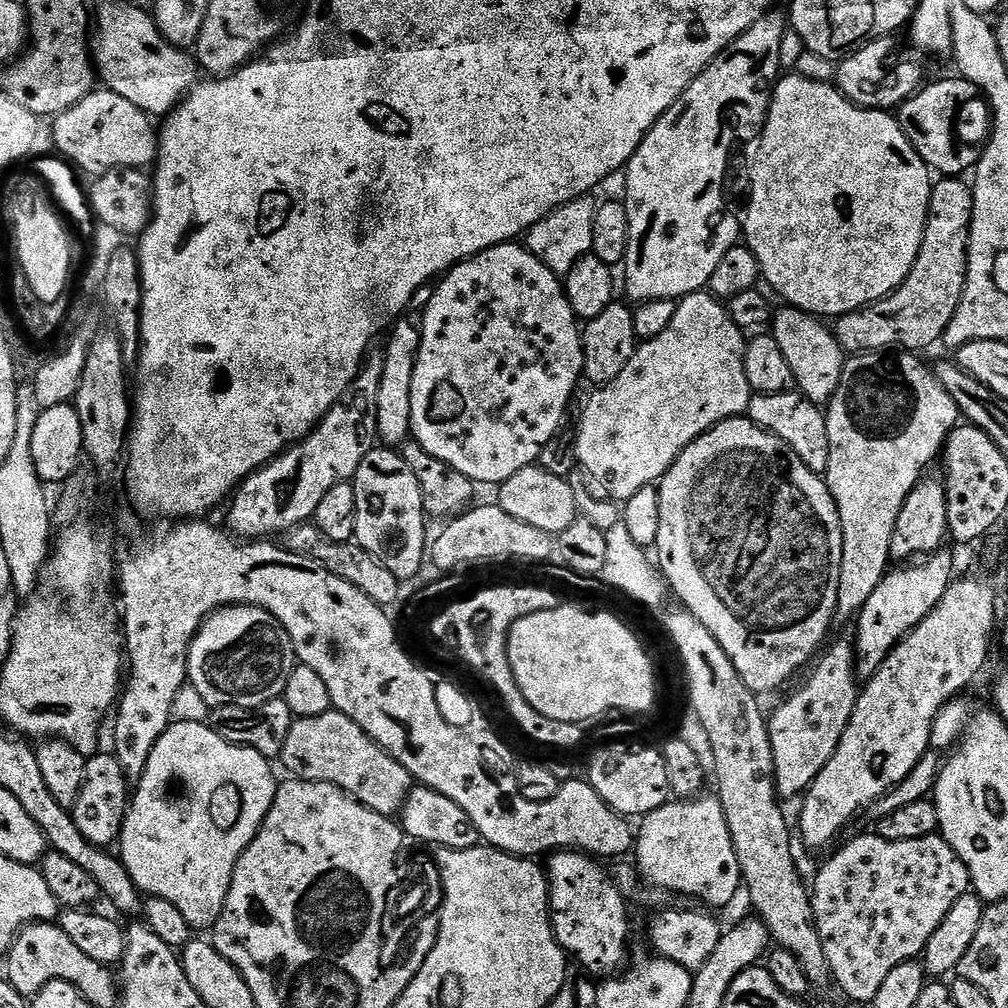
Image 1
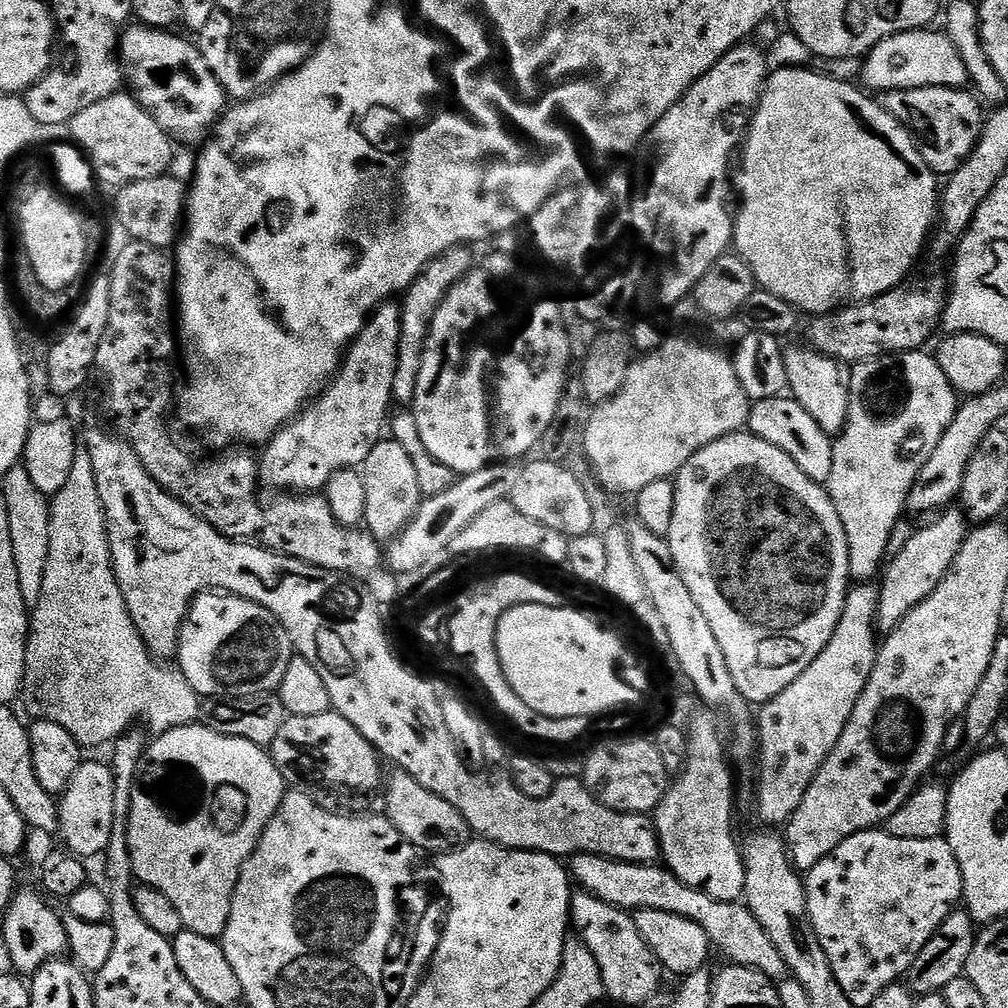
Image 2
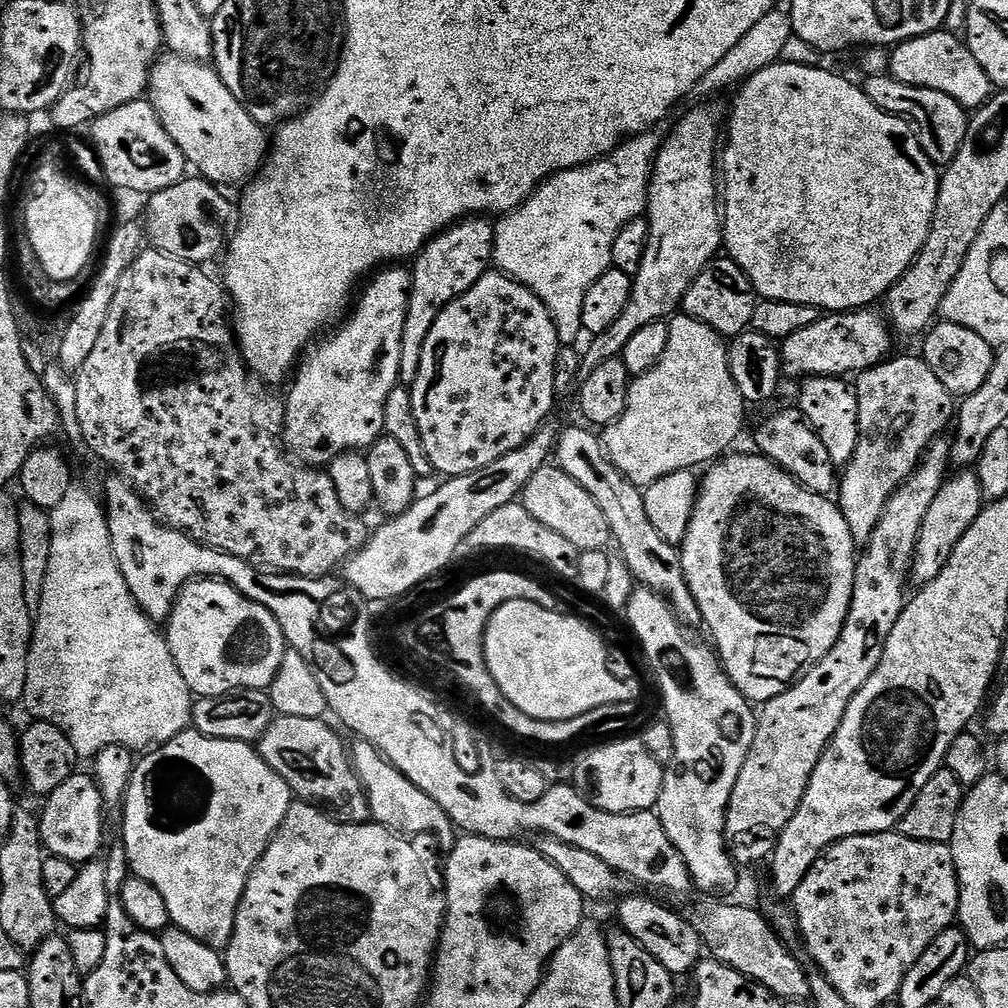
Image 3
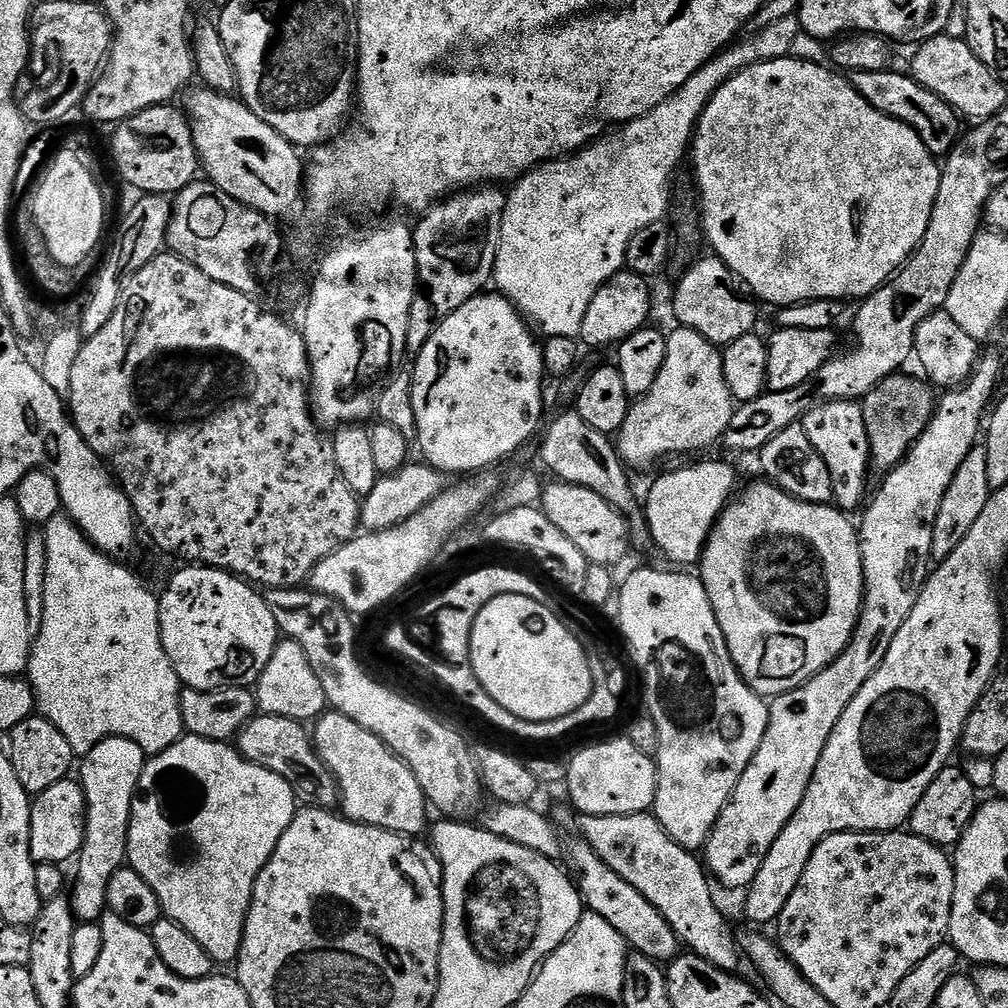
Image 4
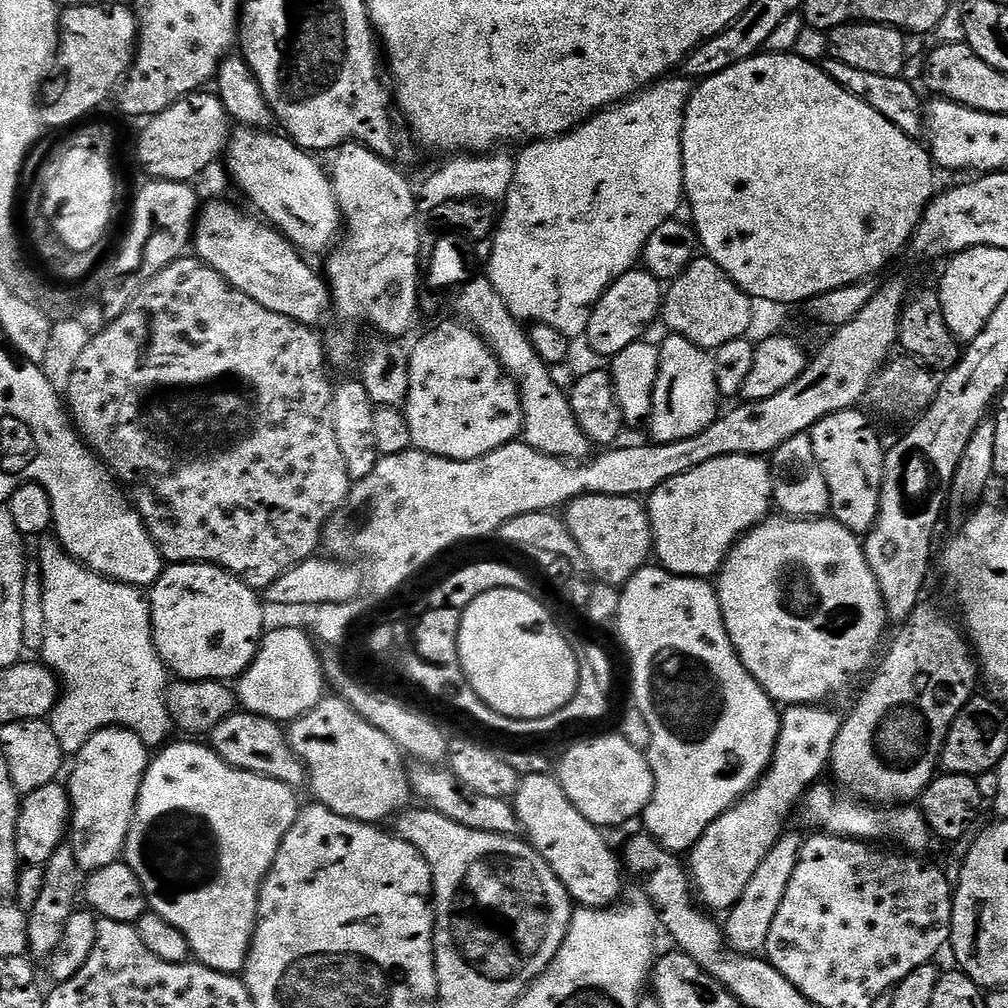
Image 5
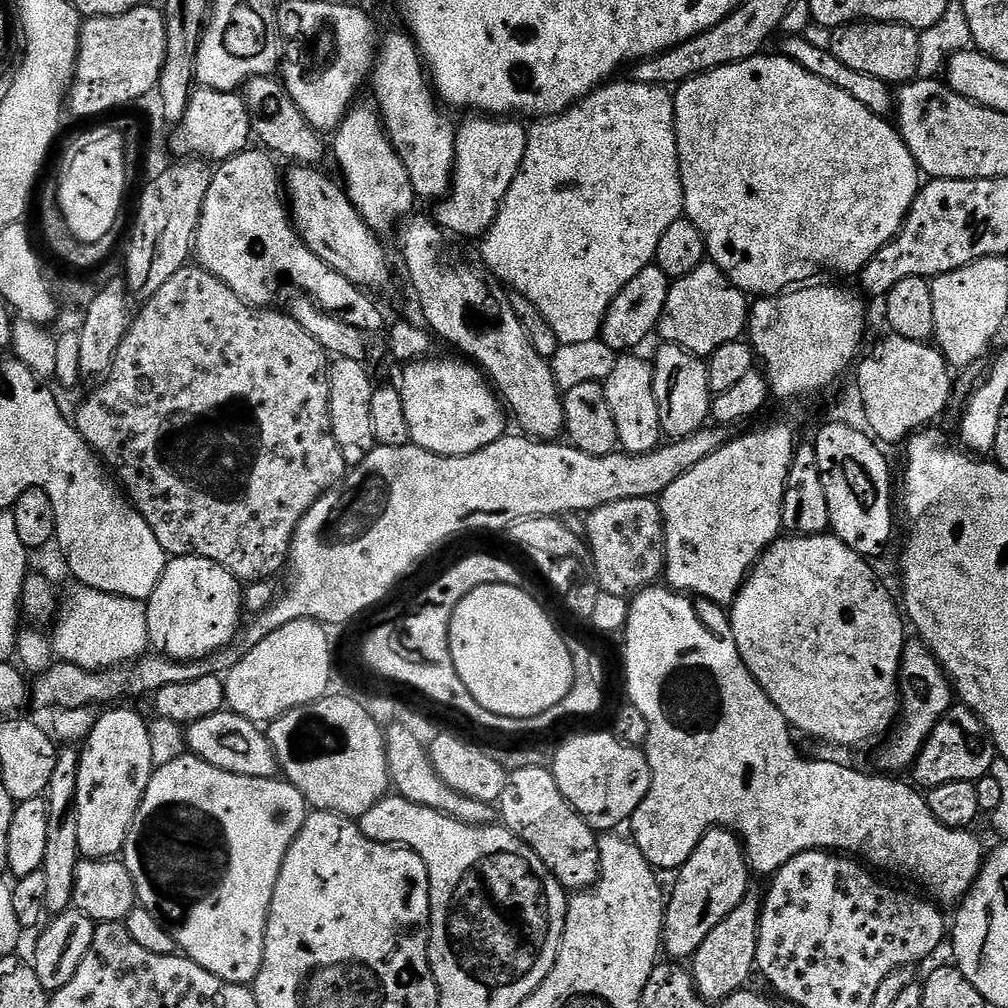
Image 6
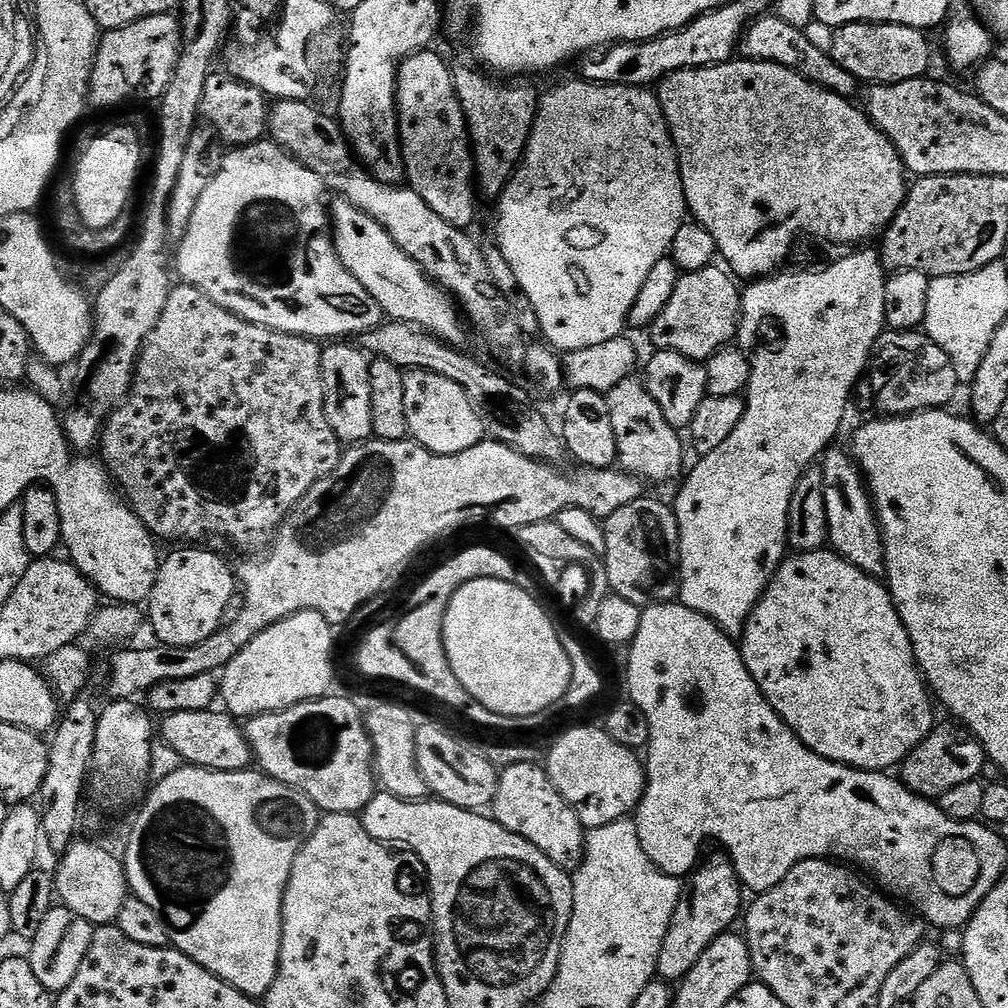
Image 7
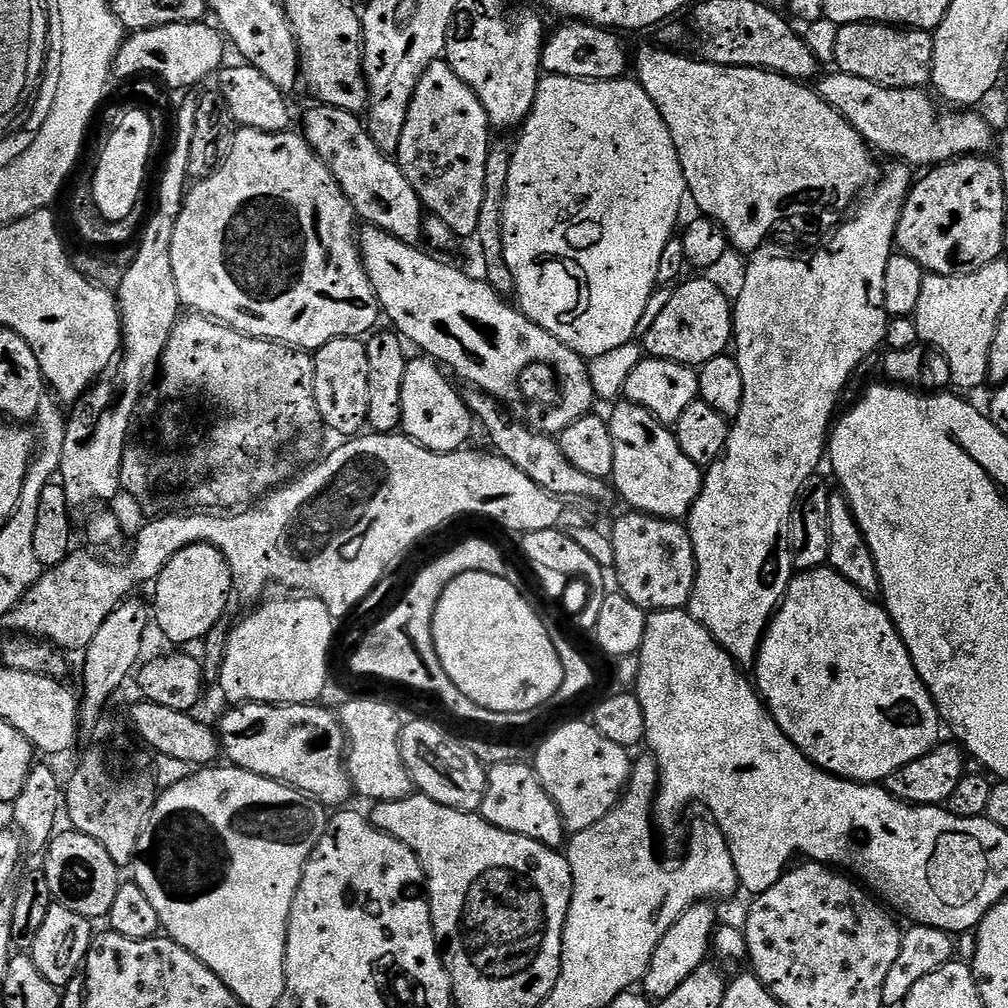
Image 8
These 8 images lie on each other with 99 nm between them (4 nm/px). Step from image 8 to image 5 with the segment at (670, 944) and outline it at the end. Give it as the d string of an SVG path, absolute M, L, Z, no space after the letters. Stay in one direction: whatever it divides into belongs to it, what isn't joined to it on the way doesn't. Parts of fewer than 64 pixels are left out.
M793 704L783 709L778 742L768 769L760 777L755 788L748 795L736 801L731 808L726 809L702 834L702 838L698 838L696 845L690 849L690 857L692 856L690 879L695 895L705 909L711 910L713 913L724 914L735 906L738 898L742 898L742 890L746 890L750 878L754 878L754 870L758 870L758 866L762 866L762 858L766 858L766 854L770 854L772 847L780 841L781 836L785 835L784 823L787 822L788 815L795 808L797 811L798 805L803 801L808 789L823 777L820 776L823 772L829 771L834 742L840 733L842 716L841 713L831 712L830 709L824 707L828 706Z

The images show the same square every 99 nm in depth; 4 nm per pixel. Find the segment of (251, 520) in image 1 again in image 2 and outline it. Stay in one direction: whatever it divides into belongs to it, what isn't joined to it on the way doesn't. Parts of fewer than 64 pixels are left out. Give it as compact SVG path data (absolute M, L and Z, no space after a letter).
M381 304L347 349L340 370L333 376L332 383L315 397L299 416L285 424L268 441L263 449L264 457L261 455L258 460L259 483L263 487L265 484L268 488L280 488L276 490L284 494L316 494L327 486L330 478L338 470L359 469L363 466L370 450L374 450L374 446L380 443L385 435L386 425L390 420L388 407L393 407L394 404L394 370L398 370L398 342L401 338L400 304Z

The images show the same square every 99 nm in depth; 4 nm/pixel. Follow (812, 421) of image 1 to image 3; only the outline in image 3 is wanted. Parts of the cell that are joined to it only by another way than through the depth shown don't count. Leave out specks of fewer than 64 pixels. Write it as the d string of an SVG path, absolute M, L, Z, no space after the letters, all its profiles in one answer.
M799 407L784 408L781 412L774 413L769 420L762 421L756 428L755 451L772 460L783 472L791 474L803 488L827 497L831 497L837 491L838 466L830 462L830 454L826 446L822 446L822 438L814 434Z

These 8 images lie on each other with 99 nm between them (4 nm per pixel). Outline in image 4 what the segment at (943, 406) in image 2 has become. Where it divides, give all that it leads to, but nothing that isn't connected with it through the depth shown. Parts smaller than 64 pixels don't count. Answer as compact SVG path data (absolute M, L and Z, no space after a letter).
M897 374L886 378L862 401L866 434L872 451L871 467L887 474L894 466L902 462L902 458L914 446L914 442L926 430L930 418L936 412L938 403L933 385L927 379L916 376Z

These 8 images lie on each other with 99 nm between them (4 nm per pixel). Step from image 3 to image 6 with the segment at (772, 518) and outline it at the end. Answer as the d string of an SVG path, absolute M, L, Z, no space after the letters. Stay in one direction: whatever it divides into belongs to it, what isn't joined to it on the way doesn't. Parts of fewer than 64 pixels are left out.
M788 534L761 554L730 606L738 654L766 690L770 702L782 710L797 733L805 732L840 748L864 748L874 743L893 727L902 703L899 679L906 620L901 605L892 601L868 564L865 557L854 554L834 535Z

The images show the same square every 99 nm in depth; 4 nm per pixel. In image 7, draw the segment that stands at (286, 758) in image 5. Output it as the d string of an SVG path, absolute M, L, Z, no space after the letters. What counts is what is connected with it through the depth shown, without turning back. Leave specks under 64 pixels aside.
M209 710L207 712L179 712L163 717L158 724L158 736L161 741L174 748L185 765L194 768L209 768L212 772L243 772L253 763L252 748L243 727L227 711Z

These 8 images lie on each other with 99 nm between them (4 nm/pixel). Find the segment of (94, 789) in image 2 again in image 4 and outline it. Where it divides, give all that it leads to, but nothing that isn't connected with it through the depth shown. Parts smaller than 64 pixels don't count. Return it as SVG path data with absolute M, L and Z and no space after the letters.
M69 778L62 782L54 782L50 790L42 790L35 796L30 814L30 854L37 864L67 865L67 860L75 861L82 850L87 824L87 798L79 779Z

